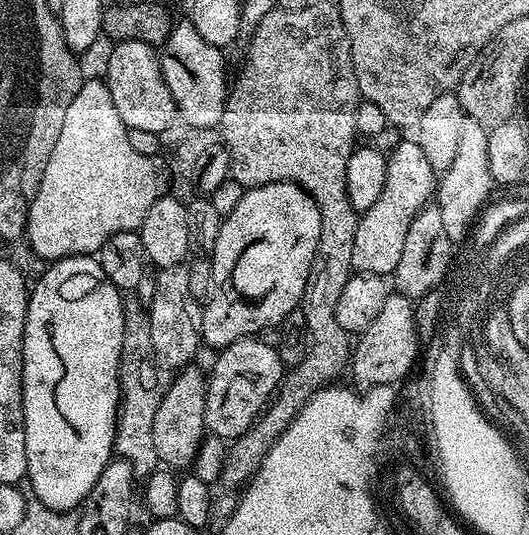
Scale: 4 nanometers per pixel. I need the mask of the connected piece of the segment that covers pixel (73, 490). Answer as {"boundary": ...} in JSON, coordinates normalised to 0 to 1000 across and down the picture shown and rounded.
{"boundary":[[[159,477],[153,480],[119,480],[113,488],[95,490],[87,497],[89,505],[74,518],[74,527],[64,527],[62,538],[57,542],[51,559],[51,594],[47,596],[47,626],[43,628],[43,796],[47,798],[49,836],[51,836],[51,892],[59,907],[66,912],[72,942],[91,944],[95,951],[117,951],[121,955],[140,953],[144,948],[155,946],[159,933],[168,925],[168,918],[176,918],[176,903],[183,903],[183,895],[191,888],[191,880],[198,880],[200,869],[214,856],[214,841],[217,837],[217,798],[225,776],[225,751],[229,748],[229,729],[225,725],[225,673],[229,671],[229,656],[233,654],[233,587],[236,583],[236,563],[229,553],[229,544],[212,529],[198,514],[198,507],[187,497],[185,486],[178,479]]]}

